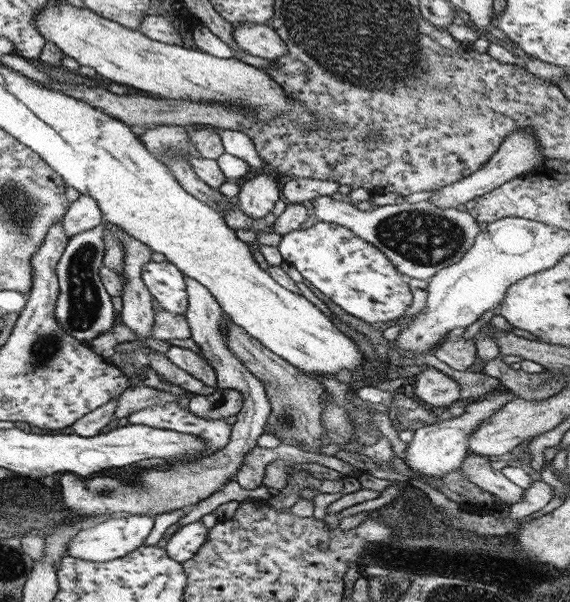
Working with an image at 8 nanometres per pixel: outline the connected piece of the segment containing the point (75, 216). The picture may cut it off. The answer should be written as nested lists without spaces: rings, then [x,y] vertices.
[[[80,195],[79,199],[70,202],[65,215],[62,217],[61,227],[67,239],[79,235],[89,229],[103,224],[103,215],[97,201],[89,195]]]

